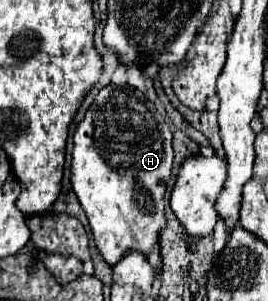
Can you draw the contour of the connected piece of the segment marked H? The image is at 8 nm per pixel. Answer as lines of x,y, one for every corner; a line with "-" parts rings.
108,85
100,89
74,133
70,183
88,217
96,249
110,267
114,267
128,251
138,251
148,257
154,251
154,245
160,243
160,233
166,227
164,193
172,175
172,165
172,133
154,103
142,91
126,85

